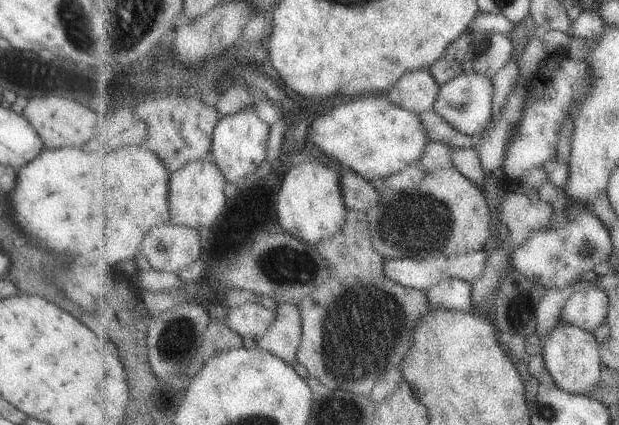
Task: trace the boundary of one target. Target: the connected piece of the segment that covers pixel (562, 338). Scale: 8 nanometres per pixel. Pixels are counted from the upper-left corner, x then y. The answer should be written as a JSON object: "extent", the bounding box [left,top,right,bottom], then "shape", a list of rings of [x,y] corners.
{"extent":[542,322,603,396],"shape":[[[559,322],[546,340],[547,344],[542,350],[544,365],[557,388],[561,388],[569,394],[593,396],[594,390],[598,387],[601,362],[603,361],[600,343],[595,340],[593,332]]]}

